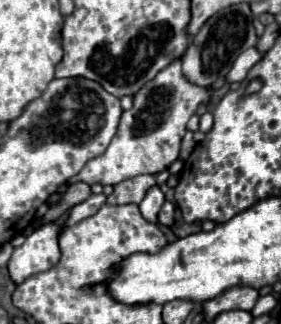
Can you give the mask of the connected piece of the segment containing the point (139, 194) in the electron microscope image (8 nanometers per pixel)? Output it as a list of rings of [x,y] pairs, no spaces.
[[[138,175],[114,185],[114,193],[108,197],[110,205],[124,205],[124,203],[140,203],[150,187],[156,185],[154,175]]]

